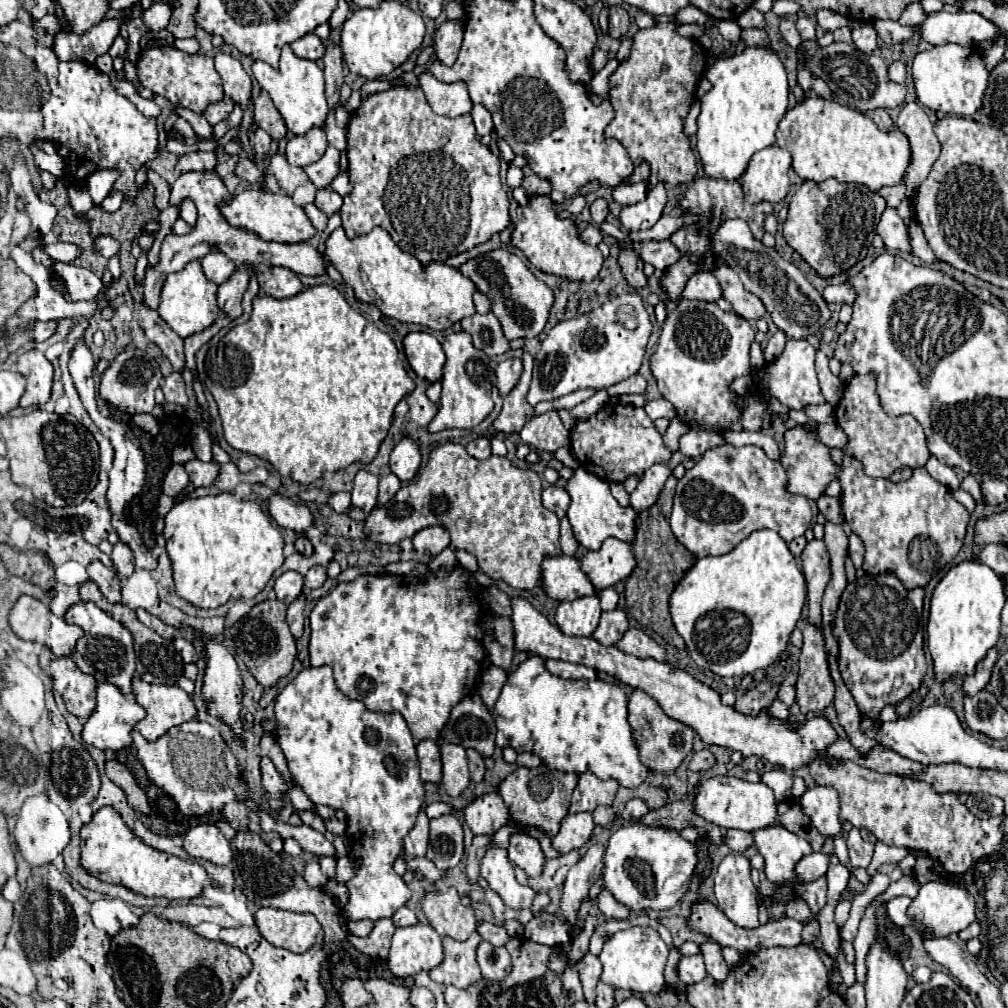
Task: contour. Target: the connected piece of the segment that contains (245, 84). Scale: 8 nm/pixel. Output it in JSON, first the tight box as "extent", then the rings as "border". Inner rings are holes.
{"extent":[214,52,252,108],"border":[[[218,52],[216,58],[214,58],[214,62],[216,62],[216,72],[222,78],[224,94],[230,96],[234,104],[246,108],[246,104],[250,100],[252,80],[244,72],[242,64],[236,58],[232,58],[230,54],[224,54],[224,52]]]}

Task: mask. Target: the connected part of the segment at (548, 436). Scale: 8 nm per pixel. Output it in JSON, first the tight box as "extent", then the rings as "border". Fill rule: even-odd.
{"extent":[520,410,570,452],"border":[[[550,410],[534,416],[520,432],[522,442],[530,448],[556,452],[560,446],[570,444],[570,430],[566,430],[560,422],[558,410]]]}

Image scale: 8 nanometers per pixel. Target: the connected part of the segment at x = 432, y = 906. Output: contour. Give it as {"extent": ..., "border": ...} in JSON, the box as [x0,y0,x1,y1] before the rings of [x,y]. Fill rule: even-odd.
{"extent":[422,886,476,940],"border":[[[452,886],[444,892],[426,892],[422,898],[422,912],[440,936],[466,940],[476,930],[474,908],[464,908]]]}

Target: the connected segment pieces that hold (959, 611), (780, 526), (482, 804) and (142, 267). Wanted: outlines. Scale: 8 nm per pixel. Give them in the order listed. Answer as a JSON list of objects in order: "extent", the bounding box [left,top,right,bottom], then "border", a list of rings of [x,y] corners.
[{"extent":[926,560,1006,682],"border":[[[976,560],[954,566],[936,586],[930,602],[926,644],[934,662],[936,682],[974,674],[976,664],[1000,638],[1000,612],[1006,602],[1002,578]]]},{"extent":[670,444,812,556],"border":[[[722,444],[710,448],[702,454],[694,468],[686,470],[684,478],[678,480],[674,508],[670,516],[670,528],[680,544],[684,544],[694,556],[722,556],[734,550],[744,538],[748,538],[754,530],[770,528],[782,536],[784,542],[792,542],[796,536],[802,536],[804,530],[810,526],[812,510],[804,496],[792,496],[784,488],[786,472],[780,462],[770,460],[766,452],[758,446],[730,446]]]},{"extent":[464,792,510,834],"border":[[[498,792],[482,794],[464,808],[464,820],[474,834],[494,834],[500,826],[510,822],[508,808]]]},{"extent":[134,251,147,283],"border":[[[142,251],[137,258],[136,267],[134,271],[134,279],[138,283],[143,283],[147,268],[147,251]]]}]

